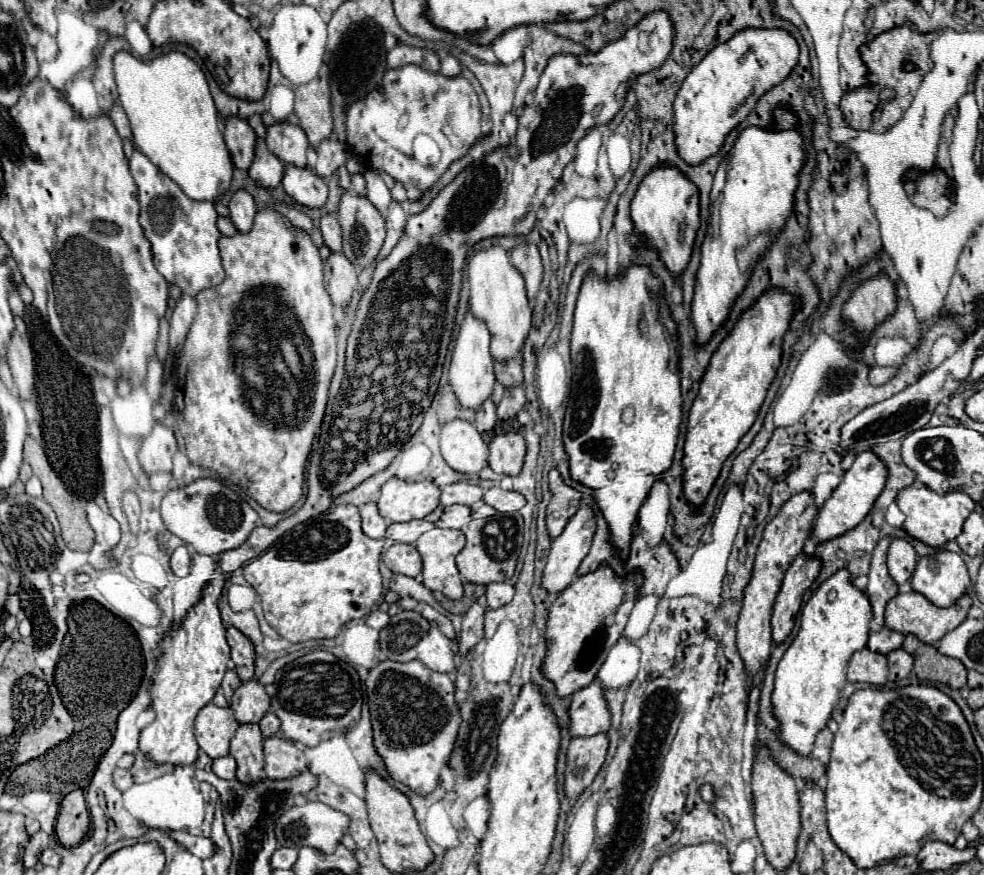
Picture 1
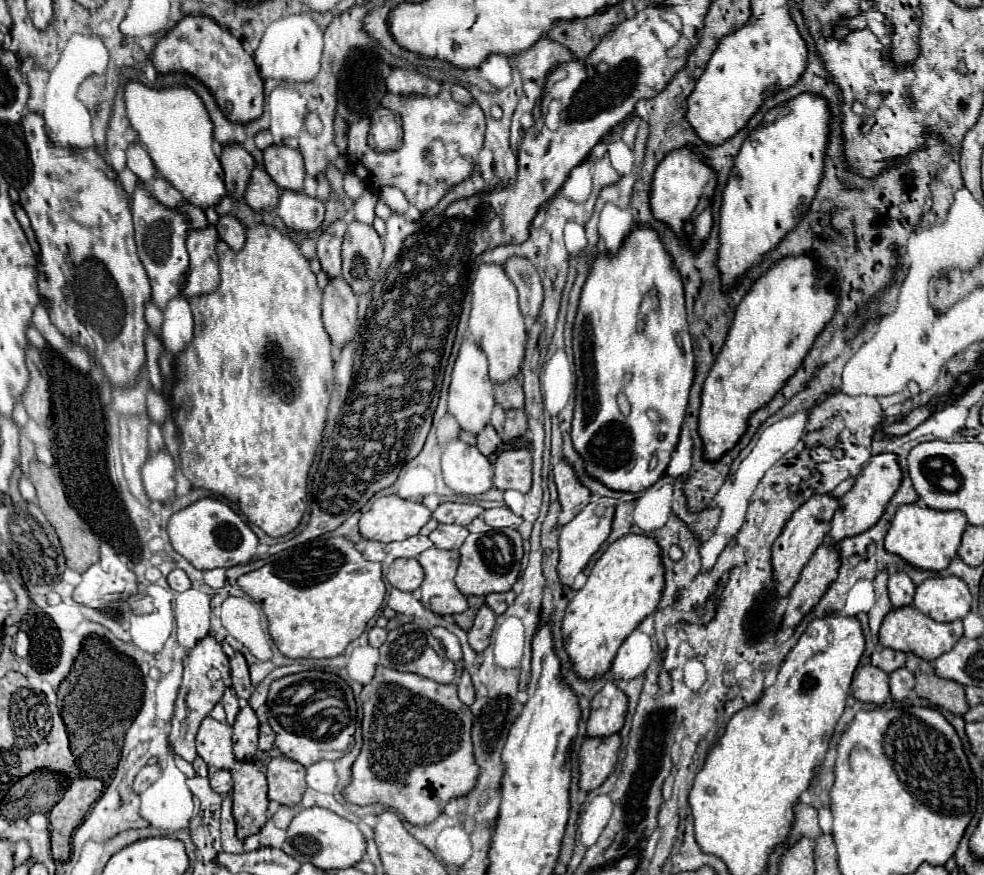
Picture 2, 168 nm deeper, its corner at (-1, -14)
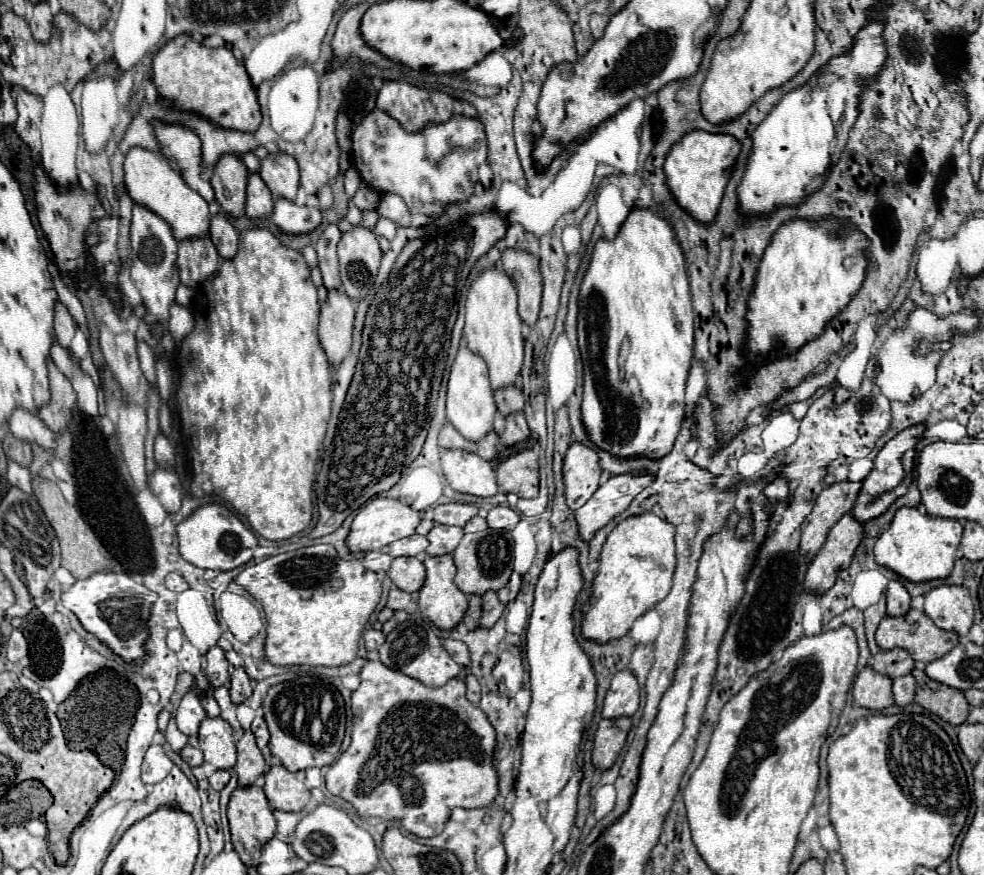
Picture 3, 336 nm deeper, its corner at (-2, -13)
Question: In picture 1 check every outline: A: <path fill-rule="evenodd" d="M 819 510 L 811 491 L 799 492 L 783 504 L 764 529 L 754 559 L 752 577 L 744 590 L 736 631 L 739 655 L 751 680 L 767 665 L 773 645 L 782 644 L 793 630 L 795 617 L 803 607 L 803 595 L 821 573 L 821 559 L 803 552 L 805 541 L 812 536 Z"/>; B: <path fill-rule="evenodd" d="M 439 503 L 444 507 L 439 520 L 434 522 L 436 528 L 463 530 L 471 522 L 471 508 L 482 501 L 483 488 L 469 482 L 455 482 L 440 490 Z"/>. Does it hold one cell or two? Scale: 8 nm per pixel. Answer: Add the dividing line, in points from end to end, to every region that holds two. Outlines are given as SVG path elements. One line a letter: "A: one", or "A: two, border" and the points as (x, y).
A: two, border (802, 551), (786, 569), (774, 599), (770, 617), (773, 644)
B: two, border (444, 507), (446, 505), (461, 504), (469, 509)

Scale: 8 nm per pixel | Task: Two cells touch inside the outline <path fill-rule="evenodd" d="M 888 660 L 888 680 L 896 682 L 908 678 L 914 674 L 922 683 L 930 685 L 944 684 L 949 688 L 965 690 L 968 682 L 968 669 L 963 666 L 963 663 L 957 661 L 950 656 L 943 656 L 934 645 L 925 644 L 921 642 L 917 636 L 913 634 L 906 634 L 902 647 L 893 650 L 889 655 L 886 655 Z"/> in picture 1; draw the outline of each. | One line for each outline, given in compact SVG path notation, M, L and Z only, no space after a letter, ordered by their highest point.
M906 634L903 650L914 658L912 674L922 683L944 684L949 688L965 690L968 682L968 669L963 663L950 656L943 656L934 645L921 642L917 636Z
M903 647L886 655L888 660L888 680L896 682L908 678L912 674L914 658L903 650Z

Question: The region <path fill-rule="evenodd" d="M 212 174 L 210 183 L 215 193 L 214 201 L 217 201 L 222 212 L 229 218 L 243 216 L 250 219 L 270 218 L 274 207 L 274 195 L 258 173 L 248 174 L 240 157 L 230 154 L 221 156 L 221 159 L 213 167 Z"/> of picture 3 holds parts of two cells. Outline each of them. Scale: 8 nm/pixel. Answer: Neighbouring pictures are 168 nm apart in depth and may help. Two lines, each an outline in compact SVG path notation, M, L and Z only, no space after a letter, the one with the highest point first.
M225 154L215 164L212 171L210 183L215 193L214 201L221 206L222 212L229 218L239 218L246 216L246 188L248 181L248 172L243 165L240 157L236 155Z
M258 173L248 174L246 188L246 217L270 218L274 207L274 195Z

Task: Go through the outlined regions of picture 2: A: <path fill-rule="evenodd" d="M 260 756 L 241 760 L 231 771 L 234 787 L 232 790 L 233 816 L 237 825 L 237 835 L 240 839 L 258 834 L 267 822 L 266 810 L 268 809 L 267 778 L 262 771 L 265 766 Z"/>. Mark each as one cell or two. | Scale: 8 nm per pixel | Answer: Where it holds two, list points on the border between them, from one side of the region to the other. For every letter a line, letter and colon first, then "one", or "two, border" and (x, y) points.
A: one

